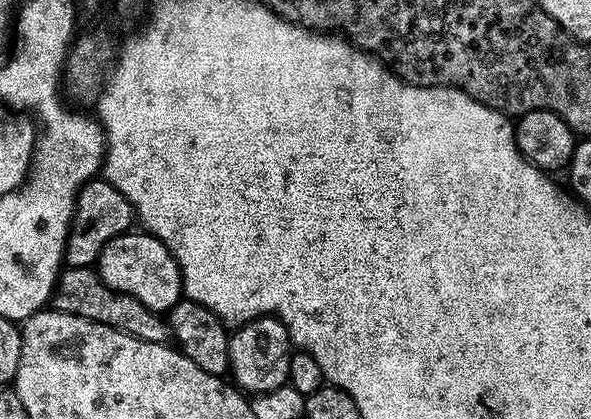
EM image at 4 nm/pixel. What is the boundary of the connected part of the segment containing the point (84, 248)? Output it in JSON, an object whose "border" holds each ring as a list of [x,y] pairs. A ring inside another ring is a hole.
{"border":[[[94,178],[84,184],[77,193],[77,203],[73,206],[71,231],[65,242],[64,263],[71,268],[88,268],[96,265],[97,256],[111,238],[122,236],[134,227],[133,208],[119,194],[109,181],[104,178]]]}

